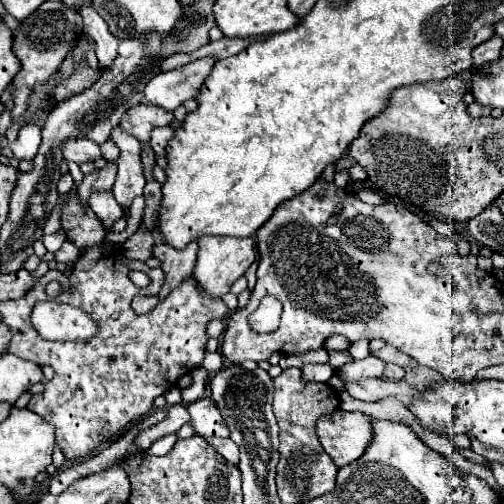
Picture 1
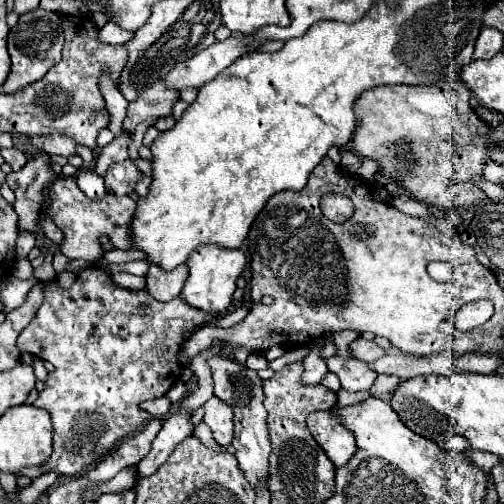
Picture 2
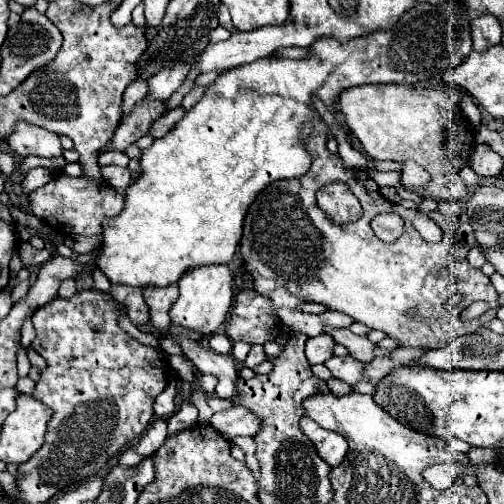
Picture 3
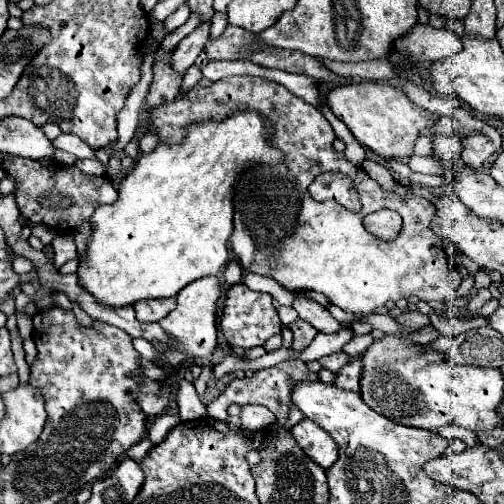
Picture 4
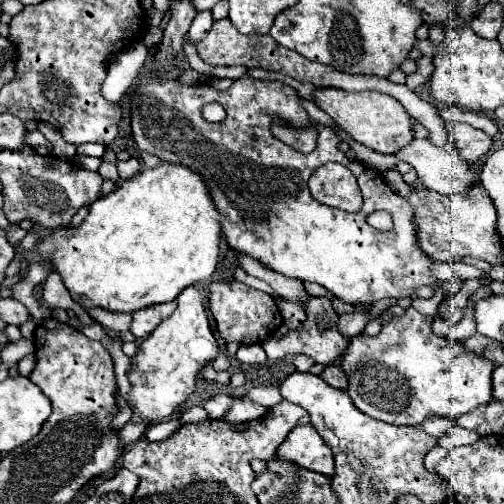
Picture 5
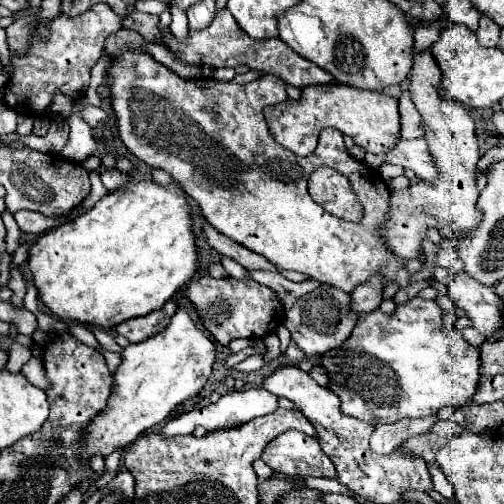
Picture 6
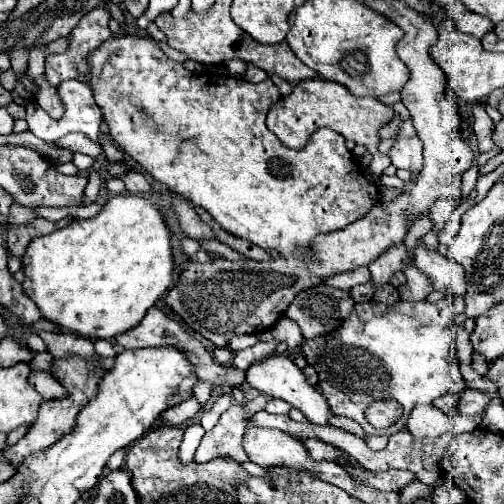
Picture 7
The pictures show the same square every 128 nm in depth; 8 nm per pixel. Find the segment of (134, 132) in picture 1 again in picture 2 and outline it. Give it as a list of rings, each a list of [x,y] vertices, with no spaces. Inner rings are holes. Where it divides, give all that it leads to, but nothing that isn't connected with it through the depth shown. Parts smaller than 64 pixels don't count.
[[[152,84],[144,92],[140,92],[136,102],[128,104],[128,114],[124,120],[124,130],[132,134],[138,124],[148,118],[166,118],[172,114],[172,106],[178,102],[178,94],[162,84]]]

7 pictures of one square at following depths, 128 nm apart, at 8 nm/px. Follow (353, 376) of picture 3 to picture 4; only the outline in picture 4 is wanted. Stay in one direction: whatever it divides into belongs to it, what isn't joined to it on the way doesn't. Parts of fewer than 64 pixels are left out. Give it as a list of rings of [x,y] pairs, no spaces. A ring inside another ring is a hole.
[[[336,352],[336,354],[330,354],[330,356],[320,358],[318,362],[322,364],[322,368],[328,368],[332,372],[338,372],[338,370],[342,370],[350,362],[350,356],[346,356],[344,352]]]

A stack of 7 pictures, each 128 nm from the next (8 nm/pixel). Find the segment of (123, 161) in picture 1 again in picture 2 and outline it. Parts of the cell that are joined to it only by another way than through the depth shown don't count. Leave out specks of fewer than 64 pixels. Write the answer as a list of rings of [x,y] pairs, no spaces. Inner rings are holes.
[[[104,70],[100,76],[100,92],[106,100],[106,110],[110,114],[110,122],[108,128],[116,134],[122,136],[124,128],[122,128],[122,120],[126,116],[126,108],[128,108],[128,100],[124,100],[124,96],[120,94],[120,90],[116,88],[116,82],[110,78],[110,72]],[[130,158],[124,162],[112,164],[112,168],[108,168],[108,172],[104,176],[106,190],[116,196],[130,196],[134,192],[136,184],[140,182],[140,176],[142,176],[142,172]]]

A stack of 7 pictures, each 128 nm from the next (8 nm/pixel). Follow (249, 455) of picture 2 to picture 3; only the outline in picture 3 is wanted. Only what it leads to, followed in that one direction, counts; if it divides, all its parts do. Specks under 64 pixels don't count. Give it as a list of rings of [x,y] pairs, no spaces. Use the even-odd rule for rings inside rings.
[[[186,336],[178,338],[184,354],[196,364],[196,368],[204,374],[212,374],[218,378],[216,396],[224,400],[234,400],[238,396],[238,368],[232,356],[216,354],[206,350],[200,342],[194,342]]]

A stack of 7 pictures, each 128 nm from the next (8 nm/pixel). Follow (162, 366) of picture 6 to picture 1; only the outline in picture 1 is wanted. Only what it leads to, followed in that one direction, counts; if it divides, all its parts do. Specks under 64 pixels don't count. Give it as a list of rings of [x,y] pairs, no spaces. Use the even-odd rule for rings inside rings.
[[[202,236],[198,242],[198,262],[194,266],[192,278],[202,286],[210,296],[224,296],[230,292],[230,286],[244,276],[250,264],[256,260],[254,238],[230,238],[230,236]]]

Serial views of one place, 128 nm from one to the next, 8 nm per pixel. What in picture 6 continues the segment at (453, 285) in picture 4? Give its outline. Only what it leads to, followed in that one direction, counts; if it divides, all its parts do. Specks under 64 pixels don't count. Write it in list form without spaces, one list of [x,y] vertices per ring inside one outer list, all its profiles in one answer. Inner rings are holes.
[[[124,52],[108,72],[114,76],[110,82],[112,108],[116,112],[120,138],[126,148],[148,166],[166,170],[186,190],[186,194],[198,202],[206,222],[210,222],[220,234],[236,240],[256,254],[266,256],[280,270],[302,272],[312,280],[330,284],[348,294],[354,292],[354,288],[360,284],[368,282],[372,276],[382,276],[384,286],[396,282],[400,288],[406,288],[414,282],[414,272],[406,270],[406,260],[392,260],[392,250],[384,244],[384,238],[380,234],[380,228],[384,228],[388,222],[390,188],[378,170],[370,166],[366,168],[362,162],[354,160],[348,154],[342,132],[336,128],[324,128],[318,140],[318,148],[306,158],[296,156],[270,136],[262,110],[270,104],[286,102],[288,94],[284,80],[266,74],[248,84],[218,80],[194,82],[176,76],[144,52]],[[206,108],[218,112],[218,120],[210,118],[206,114]],[[320,166],[336,168],[350,178],[356,196],[364,204],[364,218],[360,222],[346,222],[342,218],[336,218],[310,198],[306,186],[308,176]]]

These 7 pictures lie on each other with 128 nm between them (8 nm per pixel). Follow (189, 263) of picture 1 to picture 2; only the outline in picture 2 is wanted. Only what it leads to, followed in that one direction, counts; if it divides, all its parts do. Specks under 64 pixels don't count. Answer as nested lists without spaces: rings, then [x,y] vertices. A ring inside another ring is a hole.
[[[112,249],[110,251],[104,252],[103,258],[108,263],[115,263],[115,264],[121,264],[126,262],[131,262],[135,260],[141,260],[144,259],[146,255],[139,250],[120,250],[120,249]],[[152,264],[146,274],[146,288],[156,300],[168,302],[182,292],[186,278],[188,278],[188,264],[180,264],[178,268],[174,268],[174,272],[168,272],[158,264]]]

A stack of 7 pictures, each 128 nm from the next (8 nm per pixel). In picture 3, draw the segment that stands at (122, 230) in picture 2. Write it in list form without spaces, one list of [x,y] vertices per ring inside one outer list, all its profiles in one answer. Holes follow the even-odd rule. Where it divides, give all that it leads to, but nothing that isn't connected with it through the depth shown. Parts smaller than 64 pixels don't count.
[[[60,174],[52,182],[34,190],[30,194],[30,204],[34,214],[50,226],[58,226],[58,230],[74,236],[94,236],[102,234],[104,218],[114,218],[122,212],[124,196],[112,186],[104,186],[104,182],[88,182],[82,176],[72,178],[68,174]]]

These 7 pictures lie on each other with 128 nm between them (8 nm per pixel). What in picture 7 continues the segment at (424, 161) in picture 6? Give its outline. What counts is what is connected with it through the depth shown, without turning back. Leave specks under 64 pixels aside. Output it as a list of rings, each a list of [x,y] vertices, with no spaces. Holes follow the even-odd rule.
[[[400,136],[398,142],[390,148],[388,156],[396,168],[406,168],[410,172],[422,170],[422,142],[418,136]]]

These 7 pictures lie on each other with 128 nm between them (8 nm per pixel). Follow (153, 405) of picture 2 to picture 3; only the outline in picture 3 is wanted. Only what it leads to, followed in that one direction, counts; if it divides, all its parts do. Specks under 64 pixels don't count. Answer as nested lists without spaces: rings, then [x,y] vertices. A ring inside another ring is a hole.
[[[170,380],[168,386],[164,388],[164,392],[154,400],[154,412],[156,412],[156,416],[168,418],[176,410],[174,396],[176,396],[176,380]]]

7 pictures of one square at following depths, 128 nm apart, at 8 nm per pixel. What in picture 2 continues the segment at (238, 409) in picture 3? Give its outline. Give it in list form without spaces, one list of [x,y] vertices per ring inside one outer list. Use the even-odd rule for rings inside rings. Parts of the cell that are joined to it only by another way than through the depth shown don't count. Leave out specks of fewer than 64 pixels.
[[[216,396],[204,404],[204,424],[212,430],[218,444],[228,446],[232,440],[232,408]]]

